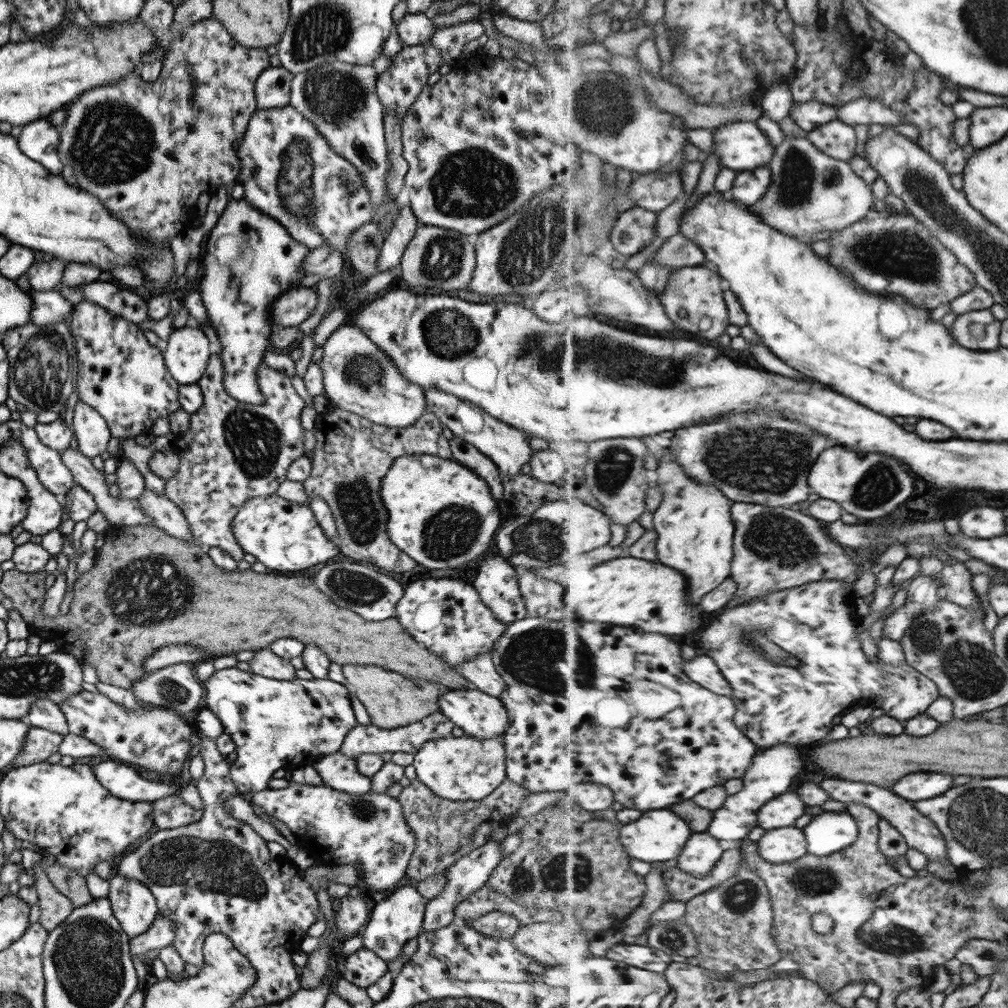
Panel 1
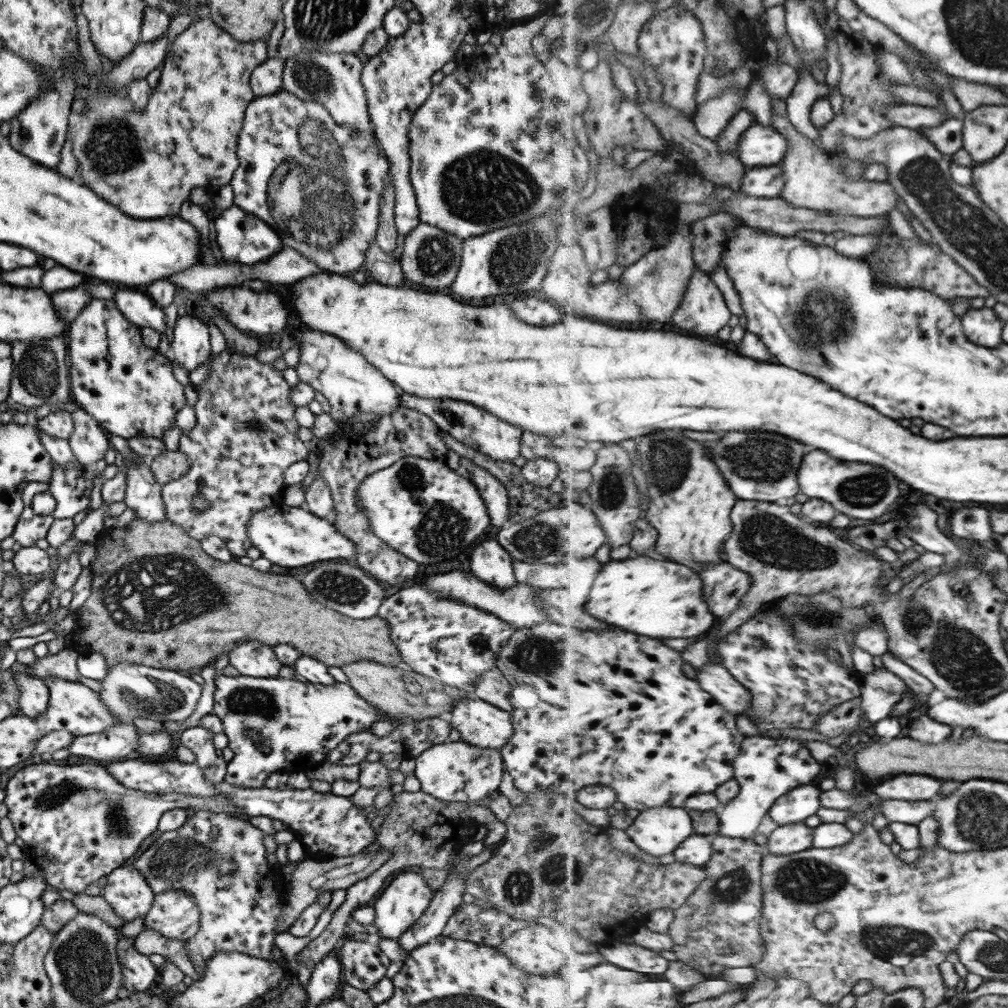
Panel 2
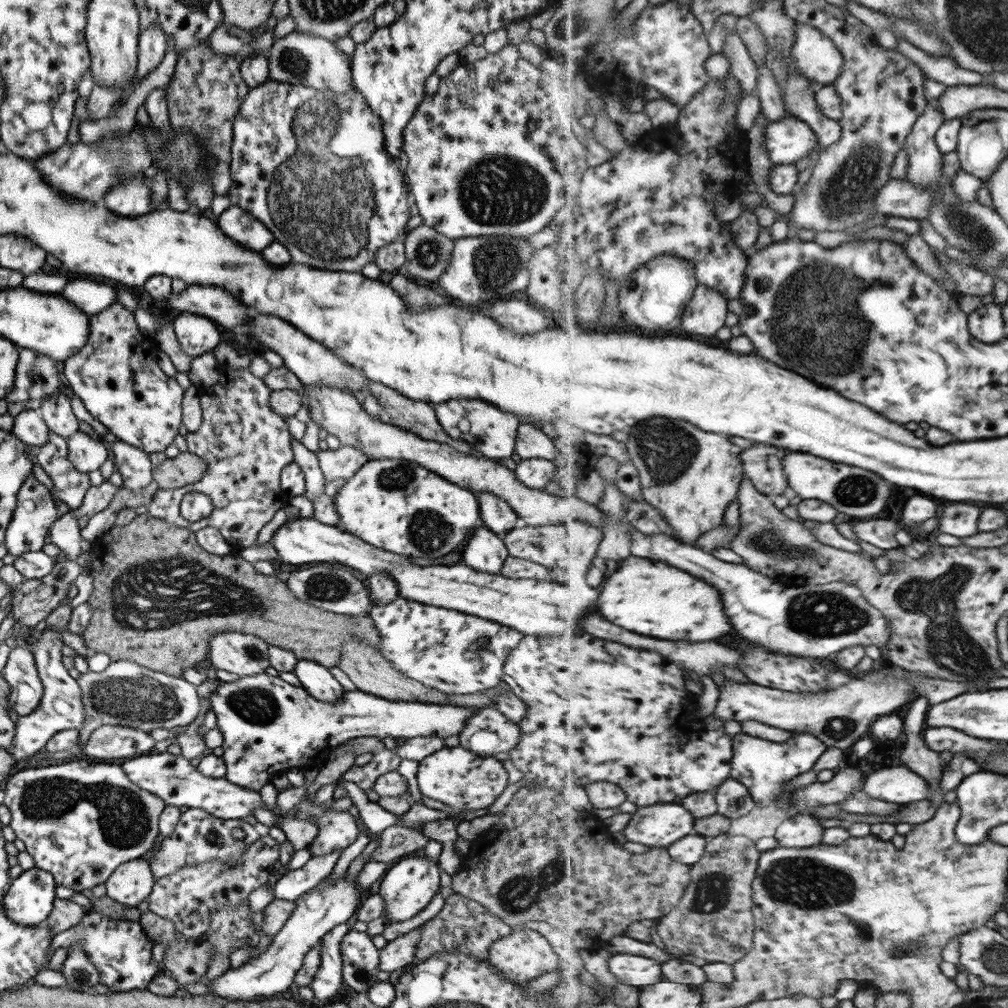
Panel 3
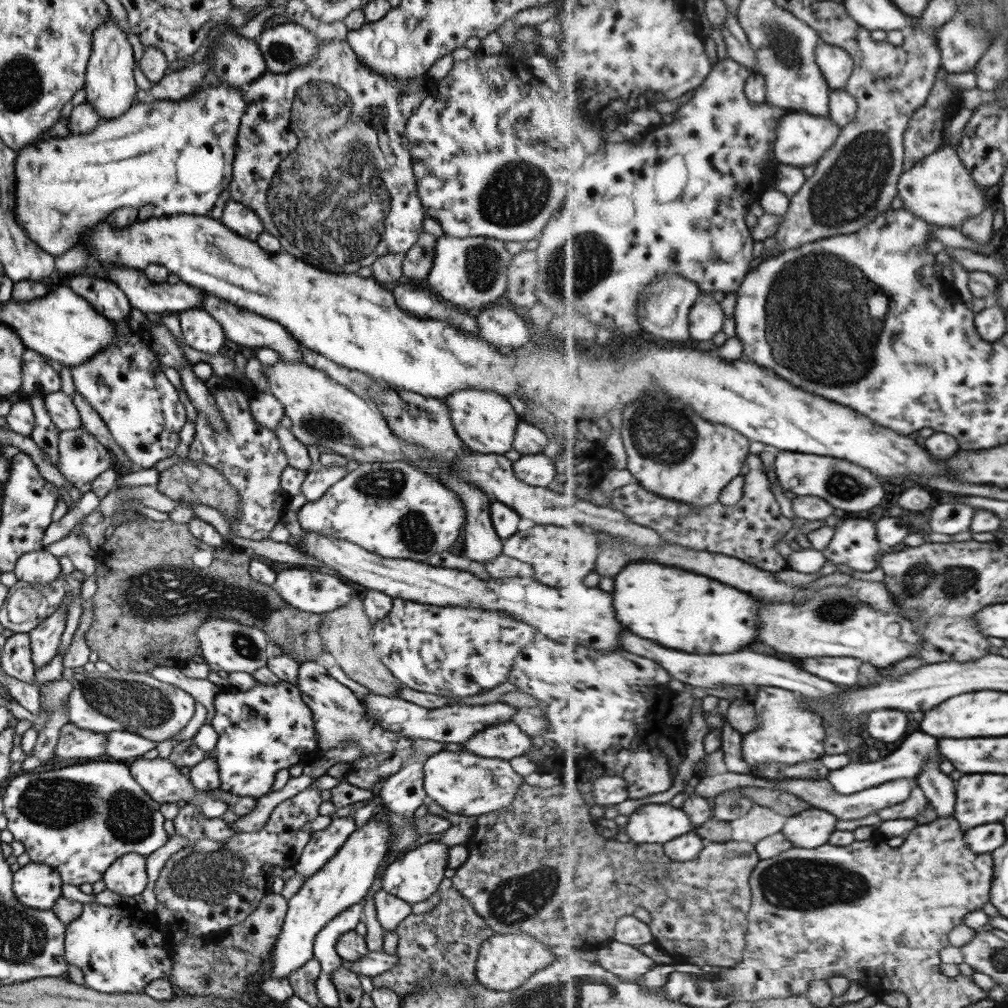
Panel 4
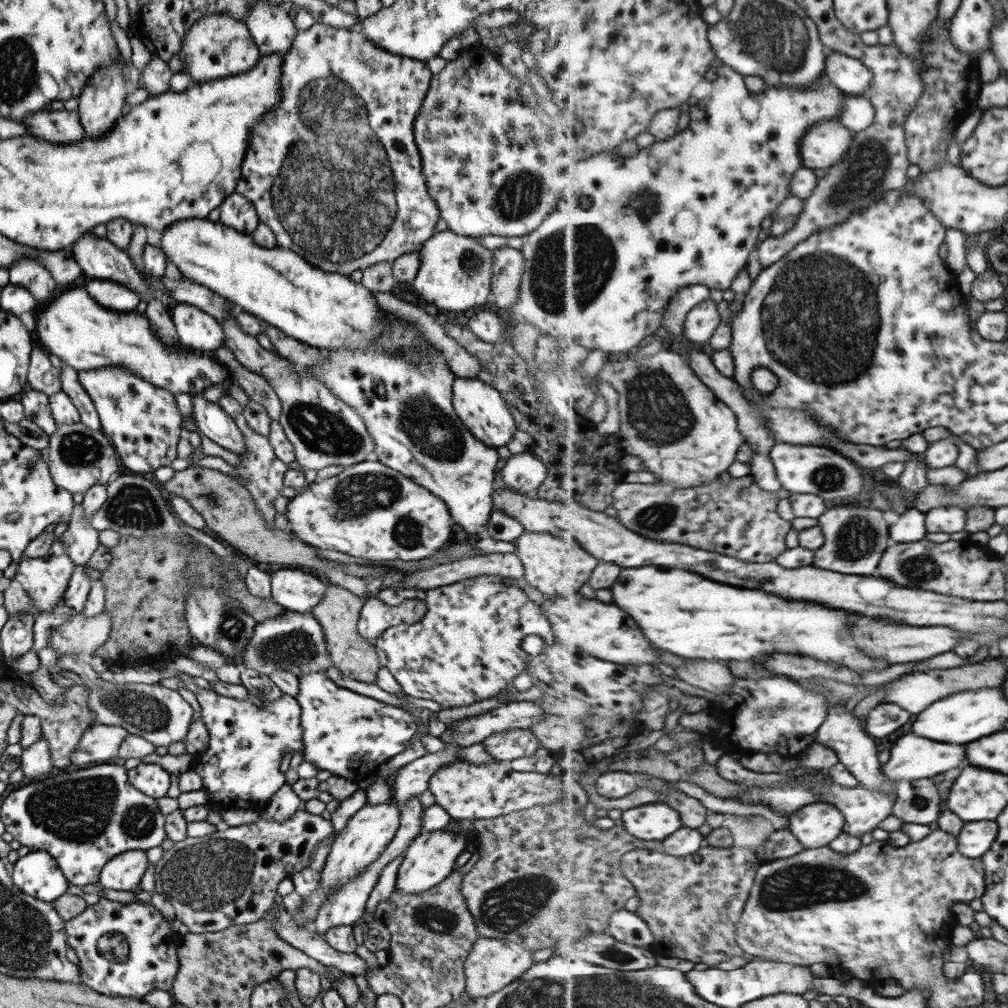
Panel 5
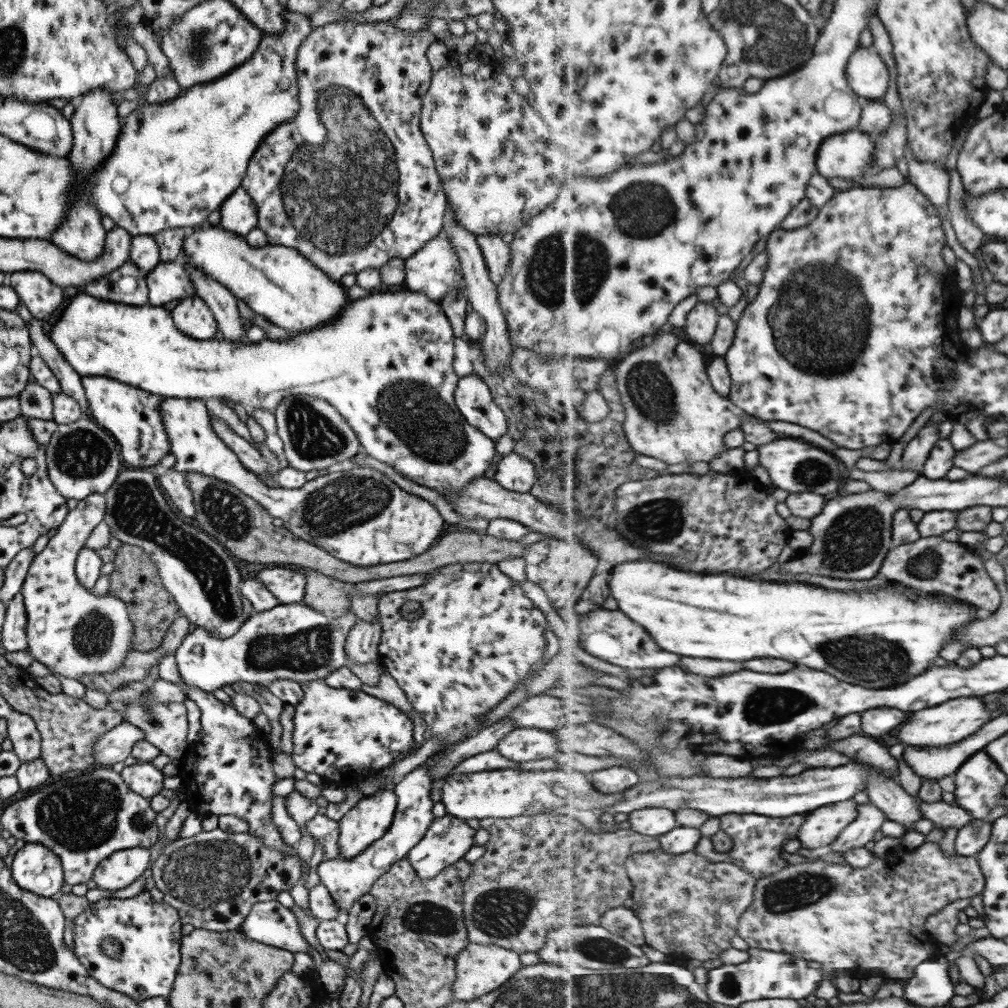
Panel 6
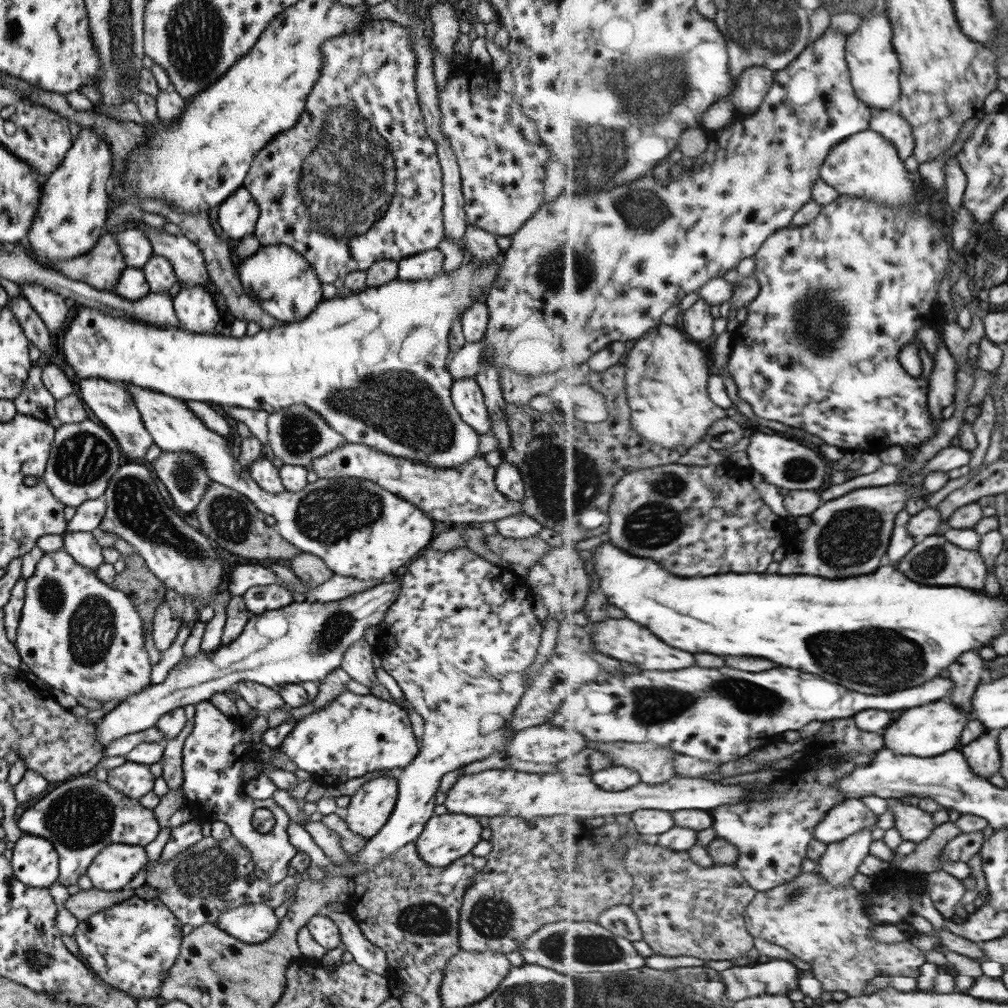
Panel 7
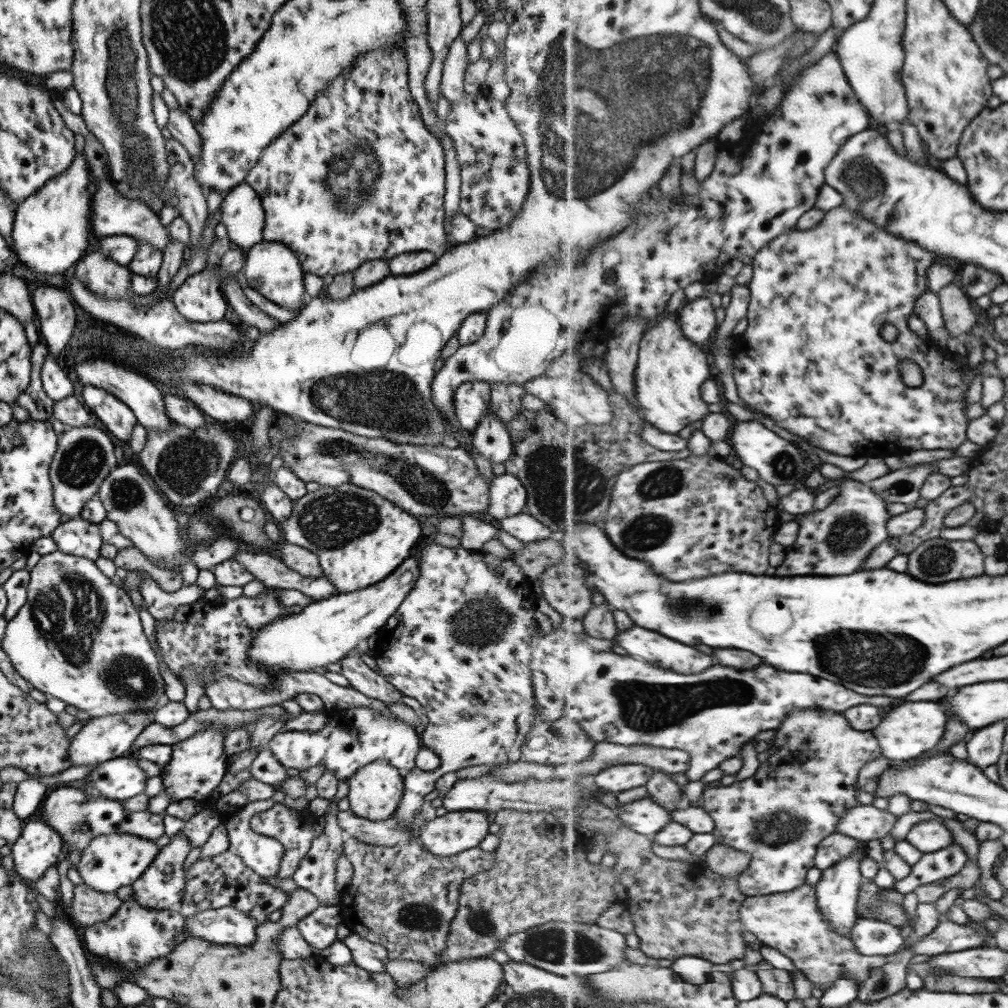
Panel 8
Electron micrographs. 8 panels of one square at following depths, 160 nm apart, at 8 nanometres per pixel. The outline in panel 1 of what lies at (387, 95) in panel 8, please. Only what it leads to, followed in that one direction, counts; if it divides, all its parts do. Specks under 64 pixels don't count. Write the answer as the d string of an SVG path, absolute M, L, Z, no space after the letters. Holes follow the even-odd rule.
M289 104L271 110L257 109L251 114L247 130L236 151L239 170L235 182L242 186L242 199L283 226L293 240L300 242L308 250L332 246L343 254L343 260L347 260L347 238L361 225L370 222L372 204L360 172L335 156L335 152L329 150L325 141L309 124L309 120L305 120Z

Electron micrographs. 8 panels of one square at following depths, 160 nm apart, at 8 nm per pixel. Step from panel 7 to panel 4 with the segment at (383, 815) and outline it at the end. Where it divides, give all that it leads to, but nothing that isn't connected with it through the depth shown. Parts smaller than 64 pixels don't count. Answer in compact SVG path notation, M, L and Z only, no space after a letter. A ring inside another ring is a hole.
M377 813L365 824L353 829L347 840L315 874L306 878L301 888L288 898L286 913L277 940L270 954L270 978L283 978L313 959L312 944L318 930L336 914L348 906L361 903L367 889L375 880L374 874L387 856L387 848L393 833L389 824Z

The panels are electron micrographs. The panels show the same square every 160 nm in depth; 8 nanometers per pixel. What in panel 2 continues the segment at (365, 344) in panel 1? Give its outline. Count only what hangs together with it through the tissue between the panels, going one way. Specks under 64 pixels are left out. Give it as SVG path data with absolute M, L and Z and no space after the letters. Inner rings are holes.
M292 326L287 328L294 345L299 348L299 360L292 373L297 374L298 382L321 392L329 403L330 417L335 423L344 422L357 412L374 412L379 418L401 407L398 398L403 392L340 338L318 330L300 332Z

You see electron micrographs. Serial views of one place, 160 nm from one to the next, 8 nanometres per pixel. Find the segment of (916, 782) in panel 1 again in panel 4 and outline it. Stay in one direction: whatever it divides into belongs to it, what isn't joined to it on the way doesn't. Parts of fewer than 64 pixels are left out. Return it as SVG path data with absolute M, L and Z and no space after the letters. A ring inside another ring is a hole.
M900 778L899 780L892 780L891 782L884 782L874 786L873 788L866 788L861 792L855 794L843 794L832 786L829 779L781 779L778 781L778 788L791 794L796 794L799 798L806 800L812 806L828 810L831 814L836 814L838 819L843 820L861 820L867 818L871 814L878 814L880 810L884 810L889 806L905 802L912 793L915 784L910 781L911 778Z

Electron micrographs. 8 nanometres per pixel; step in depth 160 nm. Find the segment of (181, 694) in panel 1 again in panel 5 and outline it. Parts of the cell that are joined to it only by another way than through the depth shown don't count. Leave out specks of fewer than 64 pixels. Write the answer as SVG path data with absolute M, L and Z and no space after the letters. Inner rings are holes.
M101 681L100 685L87 688L83 682L83 687L88 692L87 708L93 714L94 724L102 724L107 726L118 726L124 728L128 734L137 735L144 738L154 747L169 746L173 742L183 741L188 731L188 726L193 718L193 710L191 706L181 698L180 690L171 690L169 688L156 684L129 683L127 685L121 683L110 683L109 681Z

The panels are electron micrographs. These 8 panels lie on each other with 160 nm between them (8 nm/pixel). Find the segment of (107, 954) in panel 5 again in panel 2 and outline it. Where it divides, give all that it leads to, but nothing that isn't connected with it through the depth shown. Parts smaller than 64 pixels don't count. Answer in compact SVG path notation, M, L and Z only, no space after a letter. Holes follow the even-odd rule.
M117 931L115 956L121 969L121 986L127 990L144 991L156 982L158 971L144 954L134 949L134 939L125 938Z

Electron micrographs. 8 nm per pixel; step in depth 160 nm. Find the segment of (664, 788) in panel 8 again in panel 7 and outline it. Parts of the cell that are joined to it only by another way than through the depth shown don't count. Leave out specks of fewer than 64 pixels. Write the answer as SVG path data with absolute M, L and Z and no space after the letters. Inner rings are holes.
M593 742L588 746L606 752L617 766L636 770L647 784L663 784L676 775L674 750L656 742Z

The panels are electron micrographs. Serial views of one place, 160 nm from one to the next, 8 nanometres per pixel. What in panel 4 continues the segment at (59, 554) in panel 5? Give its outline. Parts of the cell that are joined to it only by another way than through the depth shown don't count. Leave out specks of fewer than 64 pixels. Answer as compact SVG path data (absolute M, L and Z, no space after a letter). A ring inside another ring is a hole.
M41 548L22 554L12 572L17 581L33 586L47 585L59 577L59 559Z

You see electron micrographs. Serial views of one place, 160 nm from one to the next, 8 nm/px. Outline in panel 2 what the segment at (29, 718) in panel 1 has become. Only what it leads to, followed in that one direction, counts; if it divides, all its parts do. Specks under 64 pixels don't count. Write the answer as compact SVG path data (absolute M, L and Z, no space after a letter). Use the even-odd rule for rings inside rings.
M14 661L8 669L18 688L19 714L29 718L41 716L47 710L48 688L40 678L28 673L24 664Z

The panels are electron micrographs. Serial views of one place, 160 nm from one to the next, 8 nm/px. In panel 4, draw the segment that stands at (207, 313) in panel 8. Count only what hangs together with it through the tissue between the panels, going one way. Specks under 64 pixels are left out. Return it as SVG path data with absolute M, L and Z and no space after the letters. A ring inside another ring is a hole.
M189 307L177 313L181 342L186 348L216 354L226 336L221 325L201 308Z

